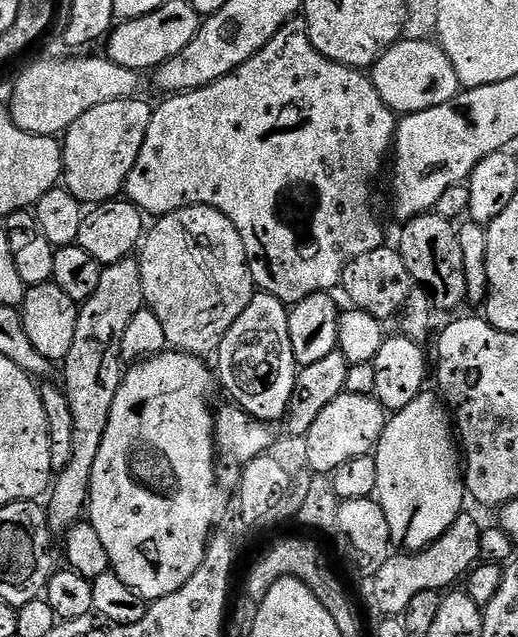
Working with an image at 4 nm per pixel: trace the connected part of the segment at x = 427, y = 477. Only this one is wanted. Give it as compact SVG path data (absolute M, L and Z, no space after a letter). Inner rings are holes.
M423 391L418 397L411 399L411 403L407 403L407 407L396 410L385 422L385 430L377 444L375 456L377 458L377 466L379 467L379 479L377 480L375 500L383 507L383 515L387 515L390 542L392 542L394 546L402 545L402 547L405 548L402 550L405 551L425 549L431 543L435 543L447 532L451 527L451 523L455 523L455 519L462 516L464 509L461 508L464 507L465 501L467 502L465 479L463 476L463 457L459 452L458 442L455 440L455 425L451 420L450 410L447 408L445 402L441 400L440 396L433 391Z

